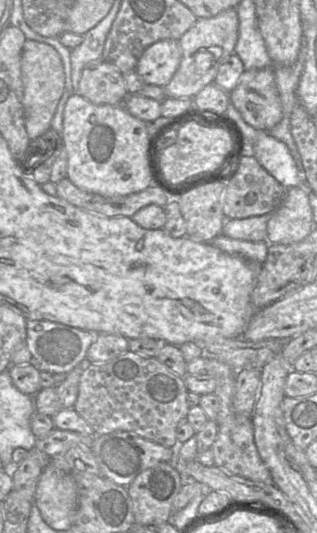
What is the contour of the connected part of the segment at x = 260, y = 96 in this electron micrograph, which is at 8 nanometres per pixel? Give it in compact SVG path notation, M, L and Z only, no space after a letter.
M274 66L245 70L229 98L243 120L257 130L268 131L283 117Z

